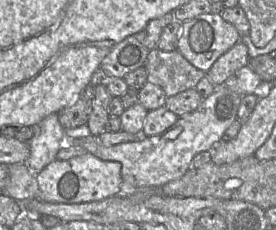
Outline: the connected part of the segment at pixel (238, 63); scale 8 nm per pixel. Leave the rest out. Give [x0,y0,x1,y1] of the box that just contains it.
[206,41,249,86]

